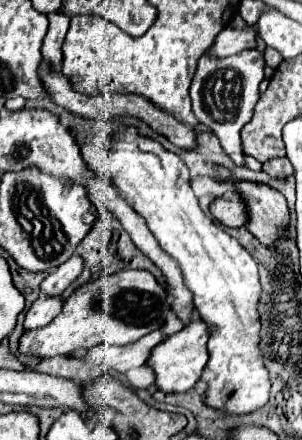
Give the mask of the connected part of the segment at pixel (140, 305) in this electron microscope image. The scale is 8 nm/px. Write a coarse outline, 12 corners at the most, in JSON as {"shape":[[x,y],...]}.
{"shape":[[147,270],[79,286],[25,356],[129,344],[165,324],[167,290]]}

